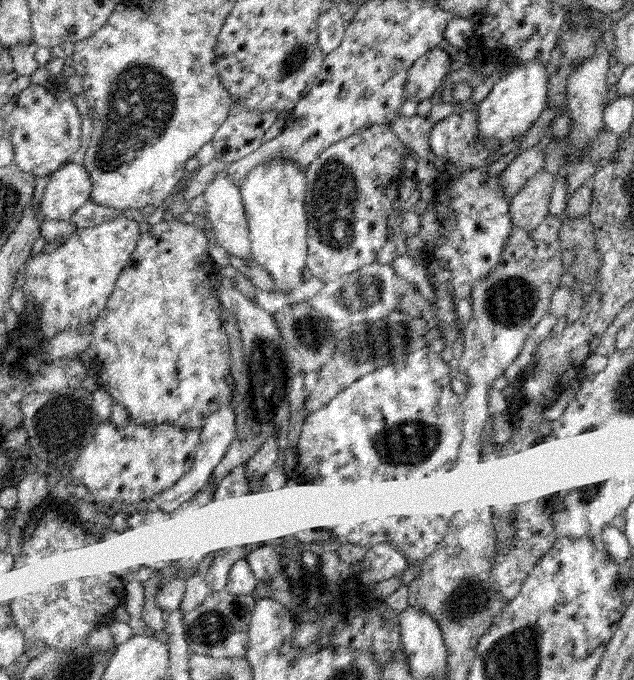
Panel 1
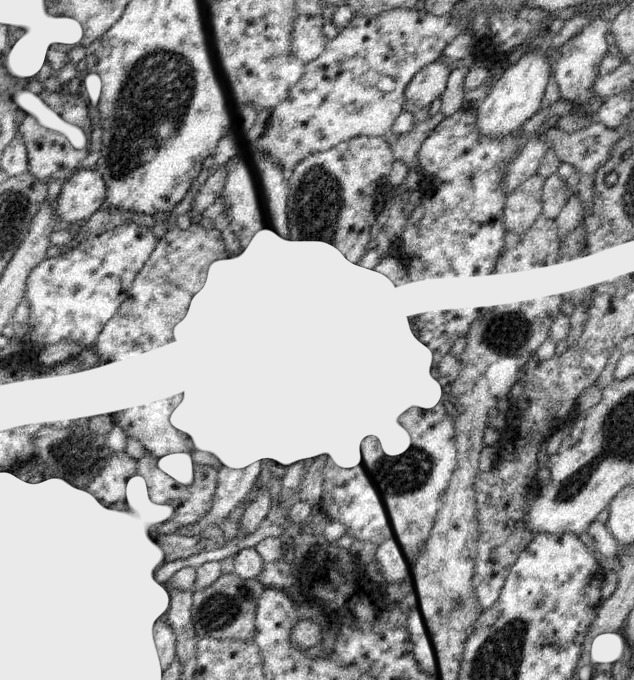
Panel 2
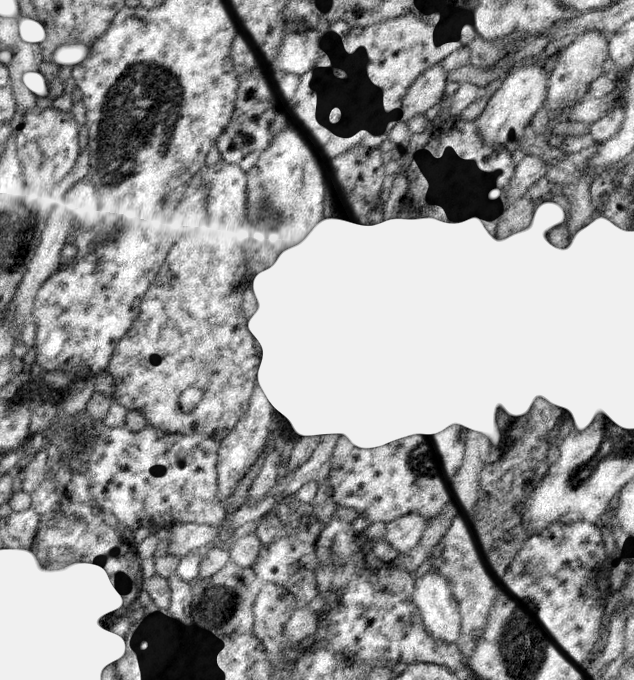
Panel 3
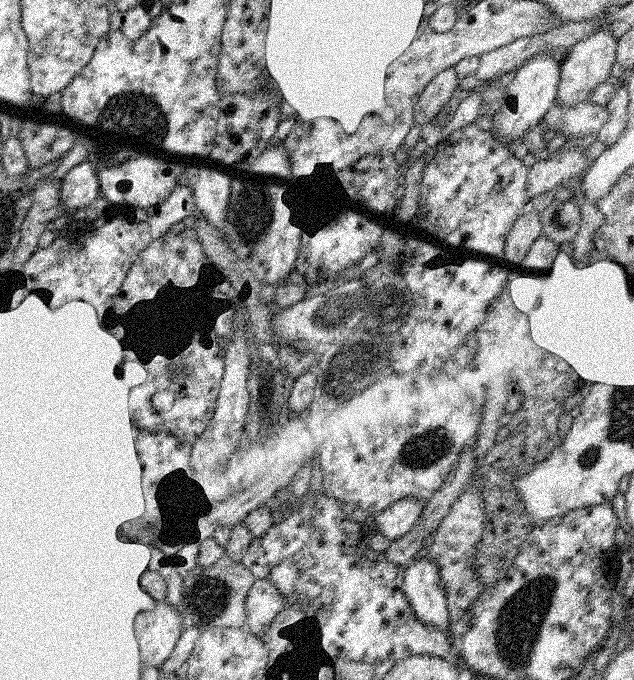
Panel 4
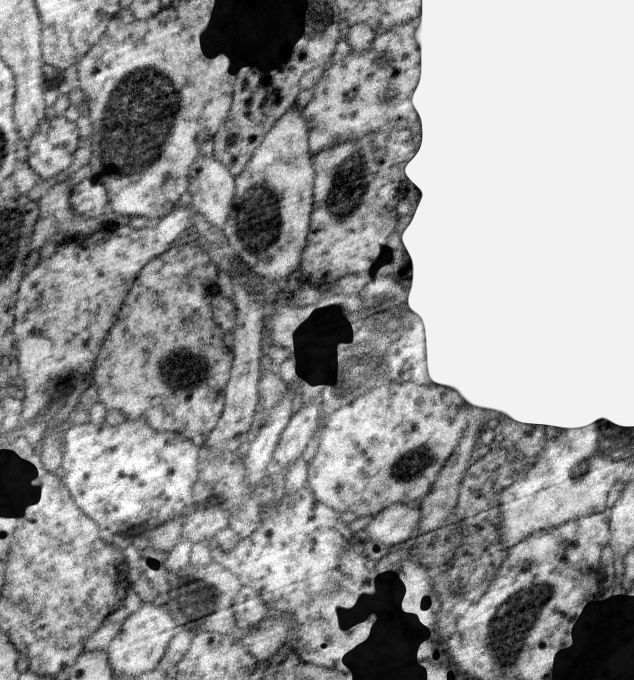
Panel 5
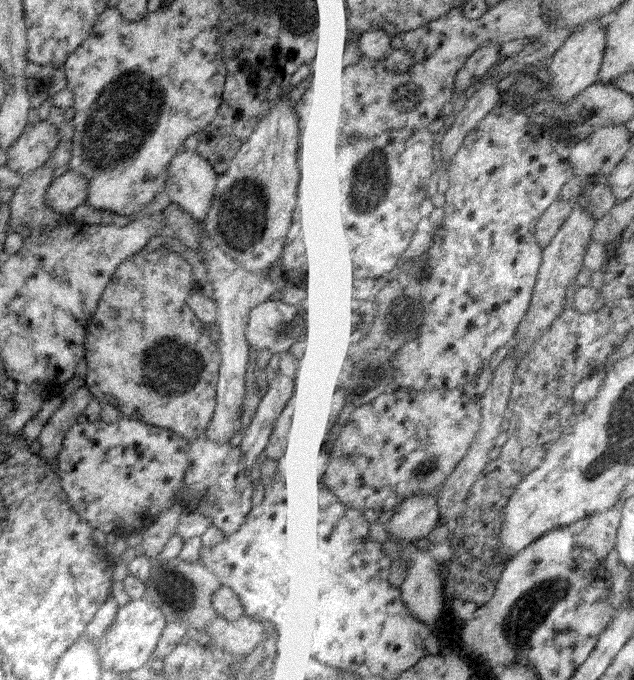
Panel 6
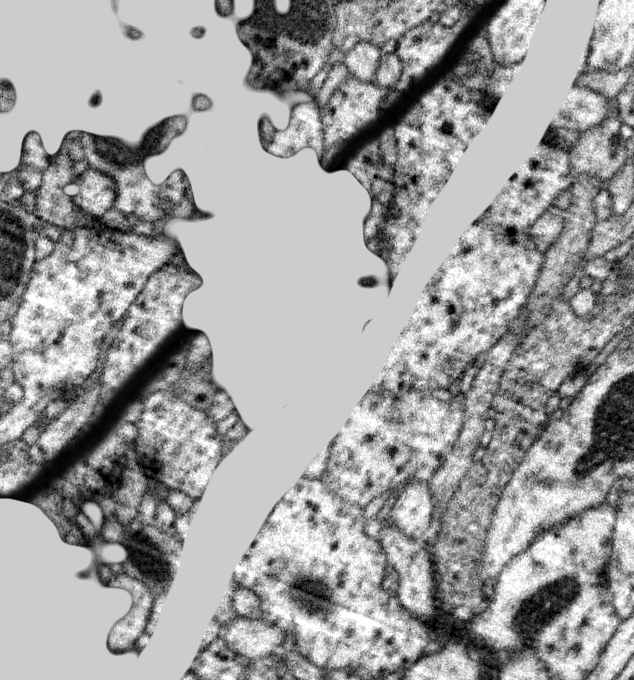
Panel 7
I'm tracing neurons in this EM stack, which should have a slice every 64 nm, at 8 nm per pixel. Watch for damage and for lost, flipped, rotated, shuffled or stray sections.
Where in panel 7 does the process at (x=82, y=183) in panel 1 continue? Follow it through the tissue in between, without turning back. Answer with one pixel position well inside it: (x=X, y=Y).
(x=95, y=191)

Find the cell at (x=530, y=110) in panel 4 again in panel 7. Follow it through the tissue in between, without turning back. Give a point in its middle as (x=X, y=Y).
(x=517, y=26)

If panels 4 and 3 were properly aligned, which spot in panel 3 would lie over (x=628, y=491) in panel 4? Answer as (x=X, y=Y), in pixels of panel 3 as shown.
(x=618, y=509)

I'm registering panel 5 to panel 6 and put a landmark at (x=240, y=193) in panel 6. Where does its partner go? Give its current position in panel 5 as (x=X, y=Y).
(x=254, y=194)

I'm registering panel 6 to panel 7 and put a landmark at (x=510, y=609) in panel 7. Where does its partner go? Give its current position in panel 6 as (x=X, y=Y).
(x=507, y=604)

